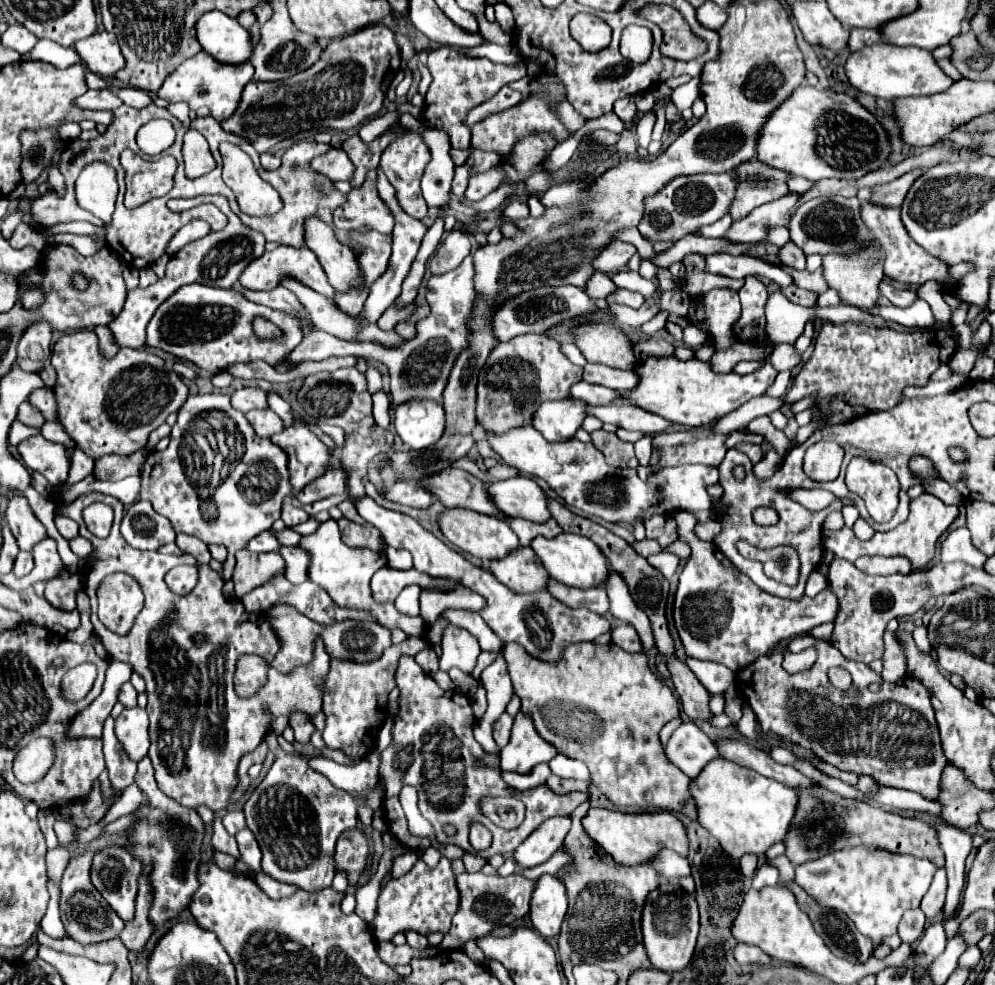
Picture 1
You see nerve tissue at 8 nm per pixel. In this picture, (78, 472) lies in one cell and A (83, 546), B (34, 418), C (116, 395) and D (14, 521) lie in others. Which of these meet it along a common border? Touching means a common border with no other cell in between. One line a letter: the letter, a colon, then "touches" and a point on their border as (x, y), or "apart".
A: apart
B: apart
C: touches (84, 452)
D: apart

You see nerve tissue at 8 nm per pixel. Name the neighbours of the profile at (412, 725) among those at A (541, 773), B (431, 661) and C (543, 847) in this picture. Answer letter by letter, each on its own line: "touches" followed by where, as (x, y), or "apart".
A: touches (505, 781)
B: touches (421, 666)
C: touches (528, 836)

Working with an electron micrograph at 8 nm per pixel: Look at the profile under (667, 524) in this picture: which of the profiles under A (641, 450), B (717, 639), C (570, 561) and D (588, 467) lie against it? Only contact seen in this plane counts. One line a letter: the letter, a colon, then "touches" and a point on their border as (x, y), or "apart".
A: apart
B: touches (676, 526)
C: apart
D: touches (658, 514)

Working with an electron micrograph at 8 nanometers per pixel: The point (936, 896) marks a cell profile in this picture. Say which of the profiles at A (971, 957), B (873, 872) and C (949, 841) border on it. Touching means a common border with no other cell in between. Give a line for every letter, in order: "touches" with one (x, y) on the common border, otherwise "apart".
A: apart
B: touches (928, 888)
C: touches (946, 888)

